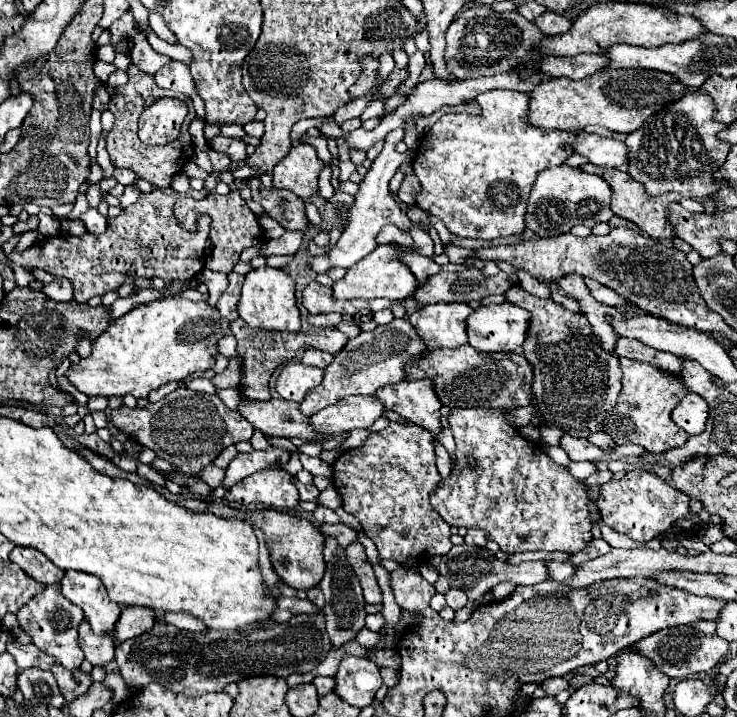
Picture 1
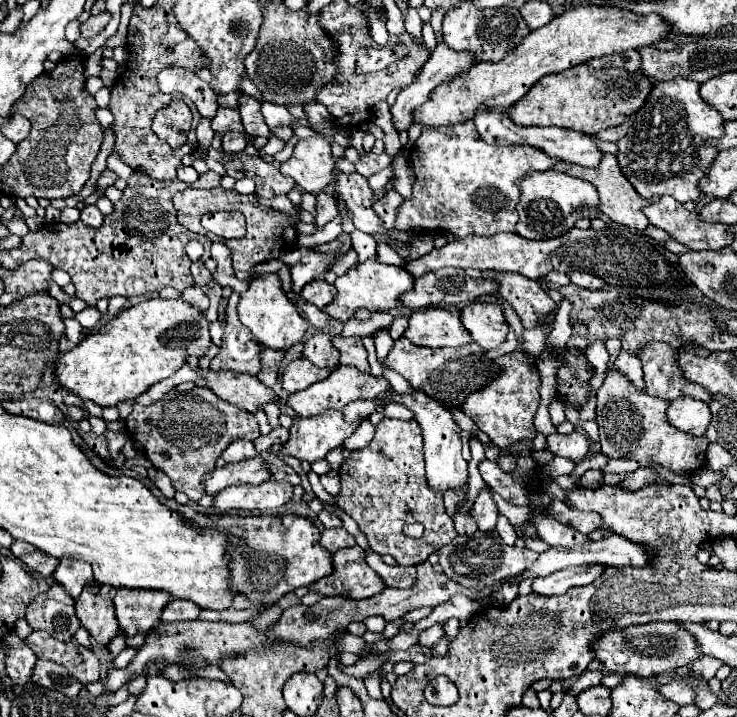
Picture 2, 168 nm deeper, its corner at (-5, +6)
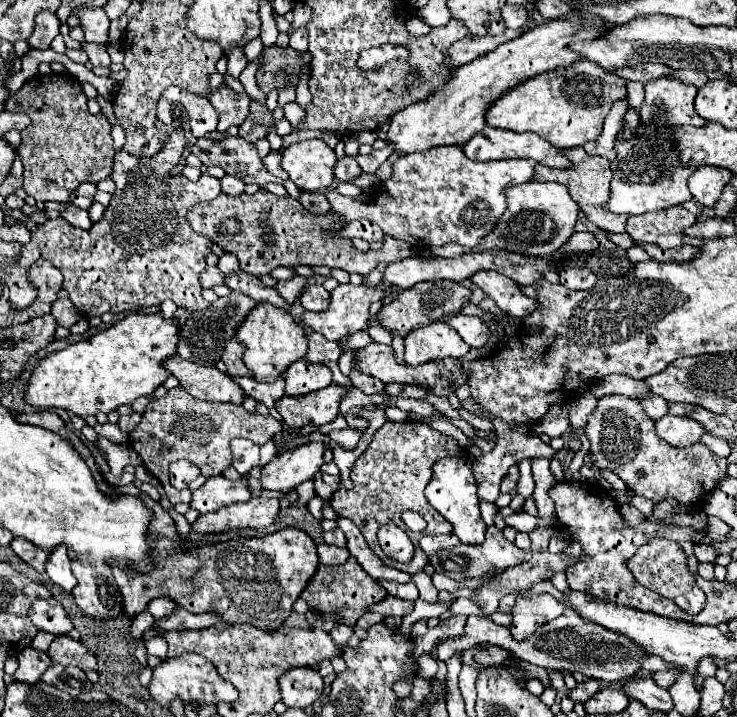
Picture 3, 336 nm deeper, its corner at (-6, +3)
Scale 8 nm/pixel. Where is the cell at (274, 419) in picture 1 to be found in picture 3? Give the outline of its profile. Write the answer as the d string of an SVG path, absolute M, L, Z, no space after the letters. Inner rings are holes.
M174 355L164 361L164 367L182 383L182 387L196 399L236 403L242 405L246 399L244 389L228 373L216 367L196 365L192 361Z

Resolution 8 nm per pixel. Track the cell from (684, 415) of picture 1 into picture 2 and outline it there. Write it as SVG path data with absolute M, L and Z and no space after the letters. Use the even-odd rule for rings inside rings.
M691 398L673 400L669 404L669 408L665 410L665 414L667 414L667 422L671 426L675 426L681 432L693 434L693 436L703 436L711 422L709 408Z

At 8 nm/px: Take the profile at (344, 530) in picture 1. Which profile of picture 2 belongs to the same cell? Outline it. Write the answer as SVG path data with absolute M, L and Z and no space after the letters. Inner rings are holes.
M331 528L331 530L323 530L319 544L333 554L333 552L337 552L341 548L353 546L355 538L345 528Z

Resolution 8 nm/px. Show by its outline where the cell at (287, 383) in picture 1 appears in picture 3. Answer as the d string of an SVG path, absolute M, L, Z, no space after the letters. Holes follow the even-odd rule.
M298 359L296 363L292 363L292 367L288 367L288 371L284 371L284 379L286 395L296 397L328 387L332 383L332 373L324 365L314 365L304 359Z

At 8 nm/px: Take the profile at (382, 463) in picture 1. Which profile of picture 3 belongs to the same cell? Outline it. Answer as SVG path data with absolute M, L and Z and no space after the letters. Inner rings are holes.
M402 421L402 423L384 423L372 443L368 445L368 449L358 457L358 461L352 467L350 479L354 483L352 489L344 489L340 487L330 503L332 509L336 511L336 515L340 517L348 517L350 521L354 521L358 525L358 529L362 531L366 543L370 545L370 549L390 567L396 567L400 571L408 571L408 573L420 573L424 571L426 563L428 563L428 555L420 549L418 545L418 533L414 531L406 531L408 537L412 539L416 553L412 557L412 561L398 563L390 557L384 555L384 551L380 549L380 545L376 543L376 533L382 525L394 523L400 529L404 529L404 523L400 523L400 513L404 509L416 509L428 523L428 527L424 529L424 535L440 535L440 533L452 533L450 523L426 501L424 497L424 489L432 477L432 465L436 459L440 459L442 455L452 455L456 451L456 455L466 455L466 451L462 447L458 447L458 443L434 429L430 429L426 423L422 421Z

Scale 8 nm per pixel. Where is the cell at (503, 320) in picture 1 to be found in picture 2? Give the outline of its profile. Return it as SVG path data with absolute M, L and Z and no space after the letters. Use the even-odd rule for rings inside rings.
M483 302L463 304L461 324L469 330L473 342L479 344L483 350L491 350L503 344L509 330L503 310L495 304L483 304Z

